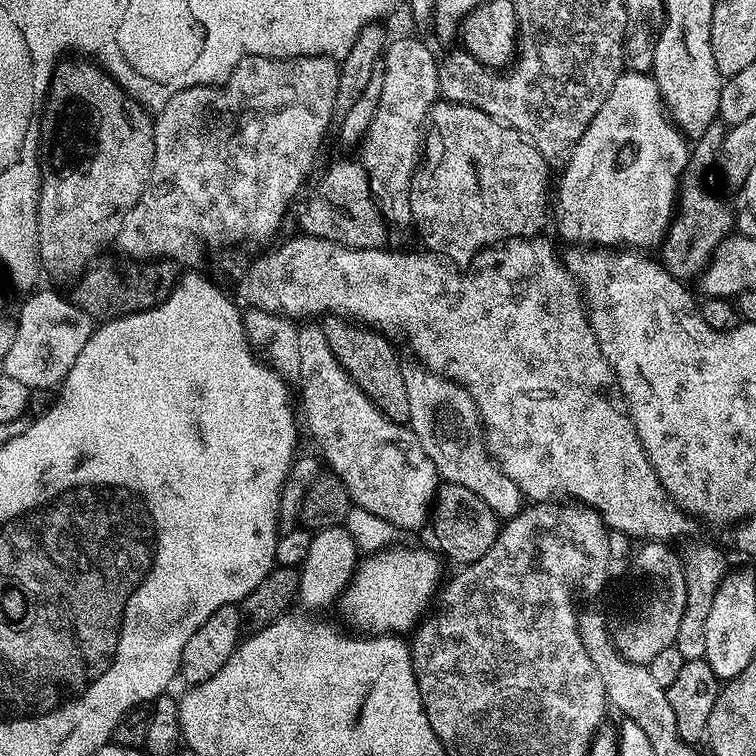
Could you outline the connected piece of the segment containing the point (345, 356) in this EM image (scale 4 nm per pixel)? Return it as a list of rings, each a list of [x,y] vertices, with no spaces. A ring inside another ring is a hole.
[[[331,314],[325,315],[323,317],[322,327],[323,327],[324,333],[326,334],[326,342],[330,342],[330,346],[332,347],[332,349],[334,350],[334,354],[338,358],[338,362],[340,363],[340,365],[343,368],[346,369],[346,371],[348,371],[348,373],[350,373],[352,375],[353,380],[355,380],[356,383],[360,385],[360,388],[363,390],[363,392],[365,394],[367,394],[367,396],[370,397],[370,399],[375,400],[376,405],[379,408],[381,408],[387,416],[390,416],[390,417],[392,417],[392,419],[399,420],[401,422],[407,421],[408,415],[410,414],[410,401],[408,401],[408,399],[406,399],[406,390],[404,389],[404,382],[403,382],[401,373],[398,371],[398,364],[397,364],[397,368],[396,368],[396,356],[394,353],[392,353],[391,342],[388,341],[391,339],[389,339],[389,337],[387,335],[381,334],[375,328],[367,327],[355,320],[349,320],[345,317],[334,316]]]

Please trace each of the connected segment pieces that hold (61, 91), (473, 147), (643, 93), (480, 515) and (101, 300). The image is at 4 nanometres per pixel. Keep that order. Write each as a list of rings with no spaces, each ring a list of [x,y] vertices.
[[[64,58],[56,65],[52,73],[52,83],[48,85],[48,94],[42,100],[40,116],[40,209],[38,210],[38,242],[40,243],[40,263],[56,276],[81,275],[101,255],[100,251],[108,243],[115,241],[122,230],[122,222],[126,222],[126,214],[140,201],[145,188],[149,187],[154,162],[154,130],[156,125],[144,105],[139,104],[110,73],[104,71],[99,63],[88,58]]]
[[[437,99],[428,111],[422,164],[428,167],[428,173],[424,181],[421,184],[419,181],[408,193],[412,220],[424,239],[423,247],[453,265],[471,265],[484,249],[503,244],[505,240],[535,237],[544,219],[547,216],[549,219],[548,161],[542,158],[527,136],[499,124],[490,118],[490,114],[474,106]]]
[[[625,70],[620,73],[620,77],[618,78],[618,82],[614,82],[614,90],[610,90],[610,94],[606,98],[606,102],[602,102],[602,110],[598,110],[598,114],[594,114],[594,118],[590,122],[590,126],[586,126],[586,134],[582,134],[582,138],[578,141],[578,143],[574,146],[574,150],[572,151],[572,157],[568,159],[568,161],[563,165],[562,171],[564,173],[560,176],[560,193],[555,193],[554,196],[554,220],[556,216],[556,228],[560,231],[560,236],[564,240],[572,240],[568,242],[575,242],[580,246],[623,246],[628,250],[650,250],[646,248],[656,248],[660,243],[664,240],[664,235],[668,232],[668,227],[672,224],[672,211],[675,208],[678,208],[678,193],[680,190],[680,176],[684,173],[684,168],[688,164],[688,153],[690,151],[689,141],[686,139],[683,132],[680,131],[679,128],[676,127],[675,124],[672,123],[666,109],[664,106],[664,100],[660,96],[660,91],[658,90],[658,86],[656,85],[655,80],[652,79],[651,75],[648,72],[634,72],[631,70]]]
[[[441,483],[434,501],[434,507],[430,513],[430,528],[436,531],[436,540],[440,543],[439,551],[445,557],[457,560],[457,565],[467,566],[478,562],[490,546],[498,538],[502,527],[501,517],[474,494],[474,490],[466,490],[466,486]]]
[[[133,258],[119,259],[101,259],[93,263],[73,283],[77,284],[73,286],[72,292],[70,291],[72,303],[86,310],[86,314],[90,314],[93,321],[116,320],[119,316],[129,316],[135,312],[150,310],[162,303],[176,287],[178,271],[176,272],[175,259],[157,258],[143,262]]]

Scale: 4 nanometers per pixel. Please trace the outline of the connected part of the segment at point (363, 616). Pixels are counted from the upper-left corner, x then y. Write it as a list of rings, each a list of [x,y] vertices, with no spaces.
[[[389,546],[379,552],[365,555],[357,563],[352,582],[342,597],[345,614],[360,627],[357,629],[365,633],[411,633],[429,611],[428,603],[431,600],[433,603],[441,587],[441,557],[435,551],[432,553],[428,548],[396,547]]]

